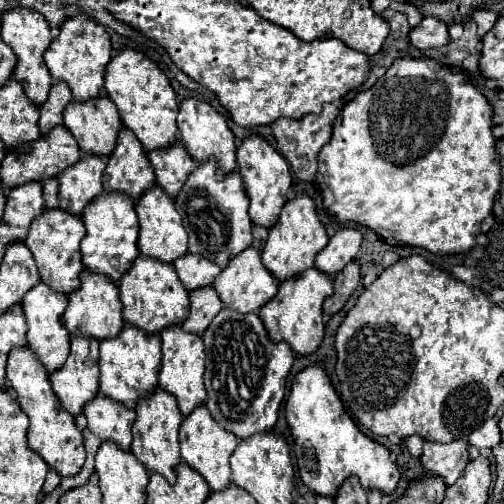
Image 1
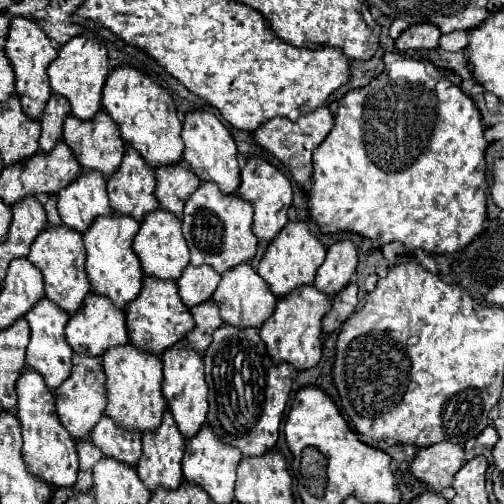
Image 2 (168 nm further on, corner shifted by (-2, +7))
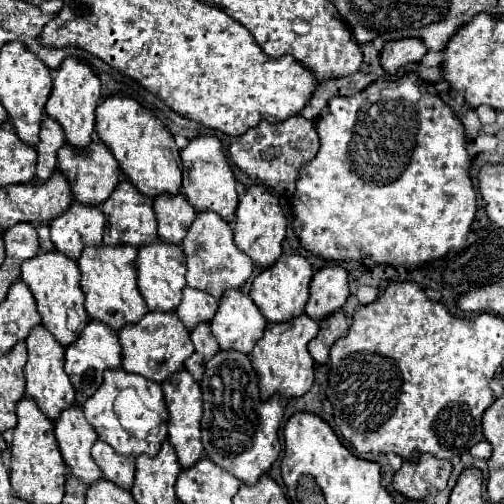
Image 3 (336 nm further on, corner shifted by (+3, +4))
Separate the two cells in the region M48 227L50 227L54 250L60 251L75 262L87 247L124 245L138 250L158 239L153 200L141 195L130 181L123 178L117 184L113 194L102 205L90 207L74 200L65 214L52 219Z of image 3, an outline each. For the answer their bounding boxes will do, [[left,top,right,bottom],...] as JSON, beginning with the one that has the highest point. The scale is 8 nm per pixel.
[[100,179,158,248],[49,200,105,262]]

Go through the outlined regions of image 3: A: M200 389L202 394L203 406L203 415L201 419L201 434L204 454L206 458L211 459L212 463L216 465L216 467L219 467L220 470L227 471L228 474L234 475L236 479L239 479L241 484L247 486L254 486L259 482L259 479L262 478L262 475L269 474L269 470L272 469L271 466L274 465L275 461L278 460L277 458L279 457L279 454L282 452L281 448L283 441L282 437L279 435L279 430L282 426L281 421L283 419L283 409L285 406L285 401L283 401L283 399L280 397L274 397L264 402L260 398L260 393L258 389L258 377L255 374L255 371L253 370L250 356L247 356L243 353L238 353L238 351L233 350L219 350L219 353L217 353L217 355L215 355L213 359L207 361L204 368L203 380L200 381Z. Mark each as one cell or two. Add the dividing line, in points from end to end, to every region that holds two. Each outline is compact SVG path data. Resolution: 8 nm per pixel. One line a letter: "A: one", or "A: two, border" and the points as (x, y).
A: one

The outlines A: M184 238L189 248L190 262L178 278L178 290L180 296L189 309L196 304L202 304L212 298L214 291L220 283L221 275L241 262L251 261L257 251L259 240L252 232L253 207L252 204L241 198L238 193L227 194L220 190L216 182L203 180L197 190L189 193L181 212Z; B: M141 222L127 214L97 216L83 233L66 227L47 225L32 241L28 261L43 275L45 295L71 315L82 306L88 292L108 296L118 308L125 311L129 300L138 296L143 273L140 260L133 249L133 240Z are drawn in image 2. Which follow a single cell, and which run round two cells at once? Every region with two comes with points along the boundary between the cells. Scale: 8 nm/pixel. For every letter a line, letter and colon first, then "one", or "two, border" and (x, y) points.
A: two, border (189, 264), (207, 263), (220, 275)
B: two, border (83, 233), (84, 267), (91, 290)

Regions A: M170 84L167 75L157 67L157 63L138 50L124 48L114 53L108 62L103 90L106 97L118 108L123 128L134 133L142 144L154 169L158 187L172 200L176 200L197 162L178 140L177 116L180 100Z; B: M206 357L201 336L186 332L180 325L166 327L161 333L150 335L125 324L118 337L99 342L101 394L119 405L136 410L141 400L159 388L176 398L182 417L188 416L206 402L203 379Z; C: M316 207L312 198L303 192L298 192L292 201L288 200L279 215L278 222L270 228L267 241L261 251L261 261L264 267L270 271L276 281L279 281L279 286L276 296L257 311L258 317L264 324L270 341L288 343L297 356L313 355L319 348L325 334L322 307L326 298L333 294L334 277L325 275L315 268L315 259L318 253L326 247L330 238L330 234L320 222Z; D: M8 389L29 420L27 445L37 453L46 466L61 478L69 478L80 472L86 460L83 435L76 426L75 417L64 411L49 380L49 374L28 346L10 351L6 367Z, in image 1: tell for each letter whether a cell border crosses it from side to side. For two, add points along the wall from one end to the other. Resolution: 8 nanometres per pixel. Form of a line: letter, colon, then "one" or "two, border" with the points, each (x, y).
A: two, border (177, 140), (166, 148), (156, 148), (147, 153)
B: two, border (159, 334), (160, 361), (159, 387)
C: two, border (314, 268), (308, 268), (295, 277), (288, 278), (279, 284)
D: one

